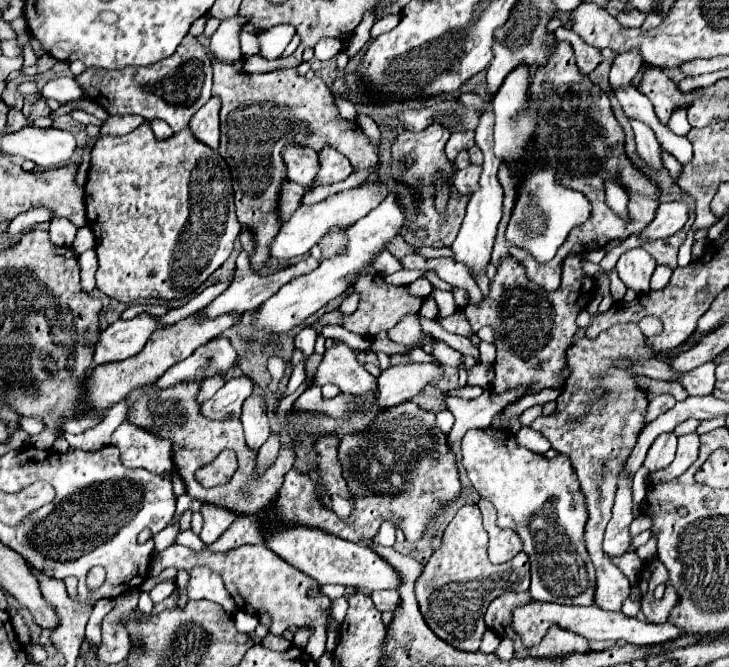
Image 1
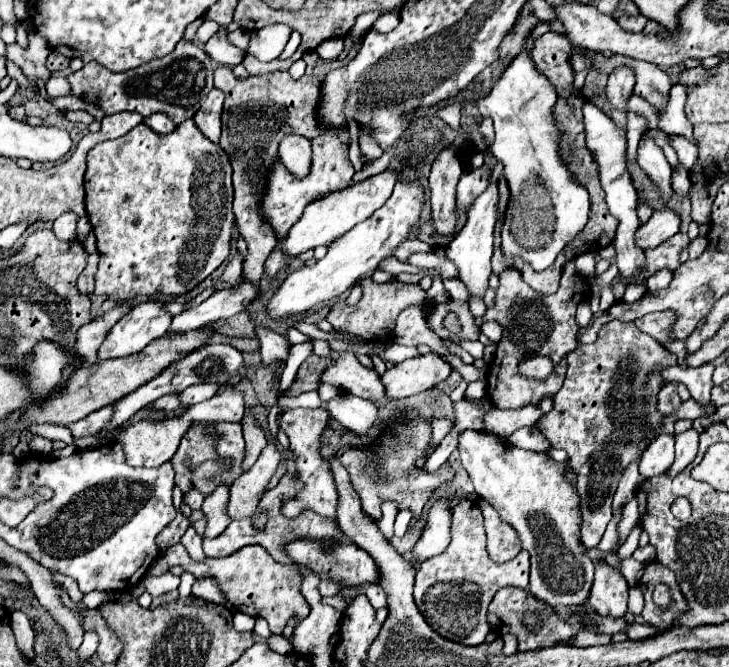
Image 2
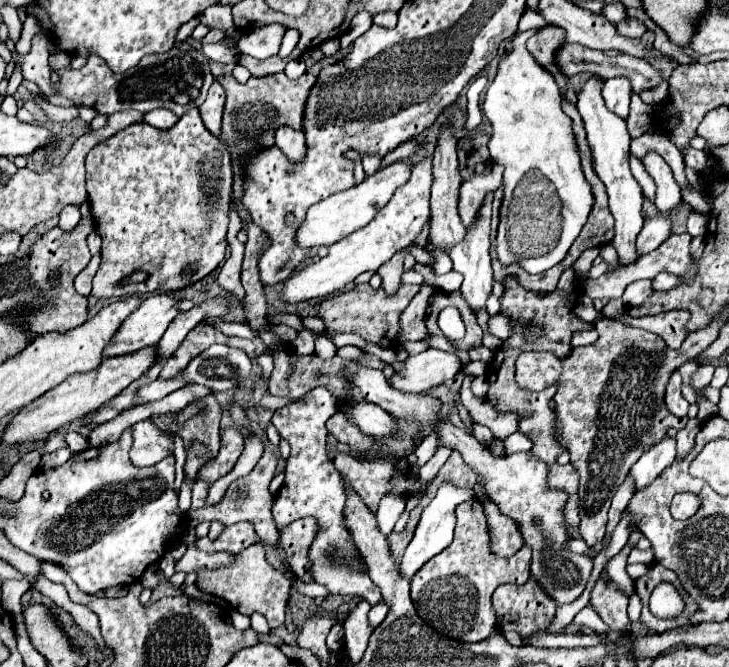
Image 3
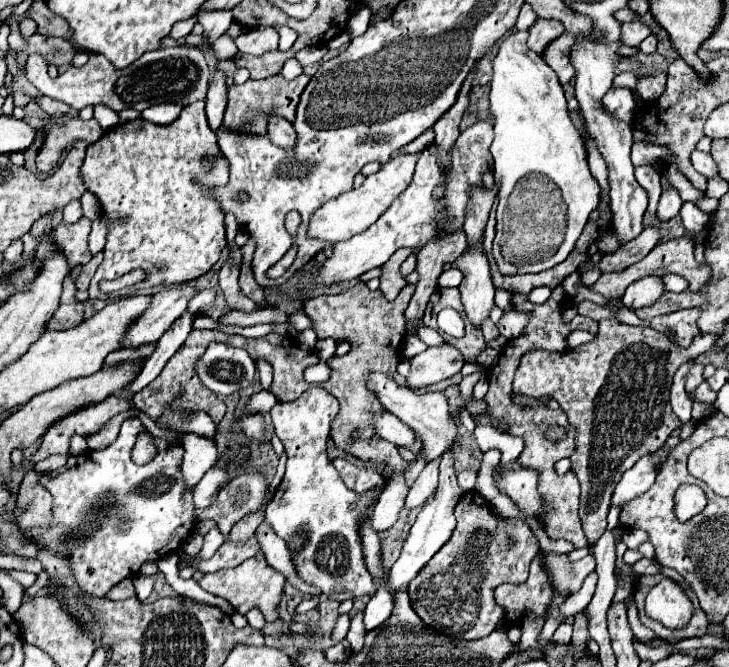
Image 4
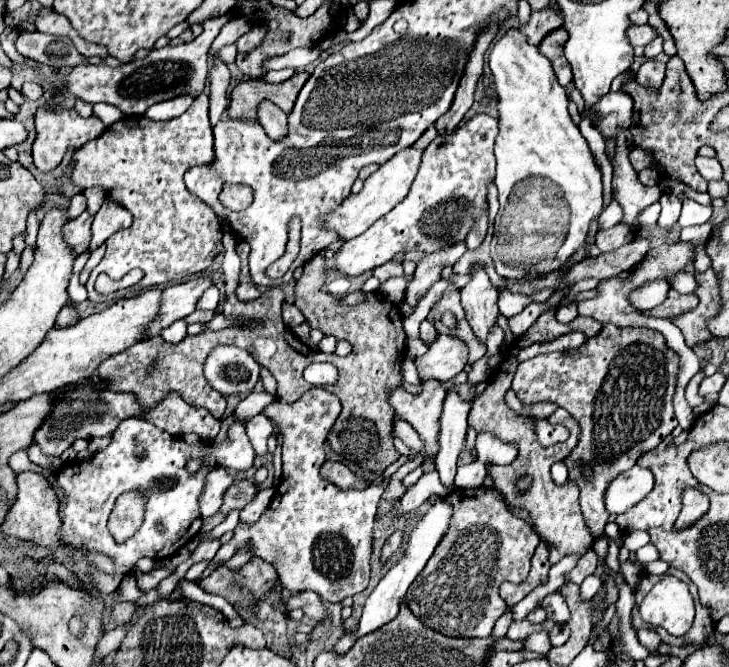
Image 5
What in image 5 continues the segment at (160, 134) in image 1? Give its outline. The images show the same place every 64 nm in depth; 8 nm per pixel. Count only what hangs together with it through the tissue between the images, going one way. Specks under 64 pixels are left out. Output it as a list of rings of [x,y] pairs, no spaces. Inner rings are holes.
[[[192,94],[176,96],[176,98],[172,98],[172,100],[158,102],[158,104],[154,104],[152,108],[148,108],[148,110],[146,110],[146,116],[152,118],[152,120],[172,120],[172,118],[184,114],[192,102],[194,102],[194,96],[192,96]]]

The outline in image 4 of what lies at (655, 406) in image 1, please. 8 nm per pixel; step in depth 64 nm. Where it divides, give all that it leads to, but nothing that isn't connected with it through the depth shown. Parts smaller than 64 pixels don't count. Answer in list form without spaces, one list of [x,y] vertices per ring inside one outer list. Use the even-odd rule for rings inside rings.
[[[688,360],[688,362],[684,362],[684,364],[678,368],[678,372],[676,372],[676,376],[674,376],[674,384],[672,384],[672,394],[670,394],[672,410],[674,410],[674,414],[680,418],[682,424],[688,424],[688,422],[692,420],[692,418],[690,418],[692,400],[688,398],[688,394],[686,394],[686,390],[684,390],[686,376],[688,376],[692,364],[694,364],[694,360]]]

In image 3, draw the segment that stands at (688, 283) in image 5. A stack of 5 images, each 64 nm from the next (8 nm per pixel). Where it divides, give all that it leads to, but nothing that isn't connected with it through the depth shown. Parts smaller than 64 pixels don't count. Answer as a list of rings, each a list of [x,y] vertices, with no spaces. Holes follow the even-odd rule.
[[[662,272],[654,278],[654,288],[656,290],[672,290],[680,284],[680,278],[674,276],[674,274],[668,274],[668,272]]]

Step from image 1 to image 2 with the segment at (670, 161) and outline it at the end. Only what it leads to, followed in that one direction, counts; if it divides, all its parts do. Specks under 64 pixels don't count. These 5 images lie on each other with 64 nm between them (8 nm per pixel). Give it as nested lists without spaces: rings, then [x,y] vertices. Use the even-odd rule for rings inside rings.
[[[682,165],[678,166],[678,168],[672,168],[672,187],[677,193],[689,196],[691,182],[688,171]]]

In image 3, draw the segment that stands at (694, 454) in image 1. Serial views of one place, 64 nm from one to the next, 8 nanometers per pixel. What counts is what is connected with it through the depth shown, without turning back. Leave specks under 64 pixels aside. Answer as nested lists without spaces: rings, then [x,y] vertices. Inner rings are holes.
[[[690,418],[688,424],[676,434],[676,442],[678,442],[678,446],[676,446],[676,450],[678,450],[676,458],[684,458],[686,452],[690,452],[698,430],[700,430],[700,420],[698,418]]]

